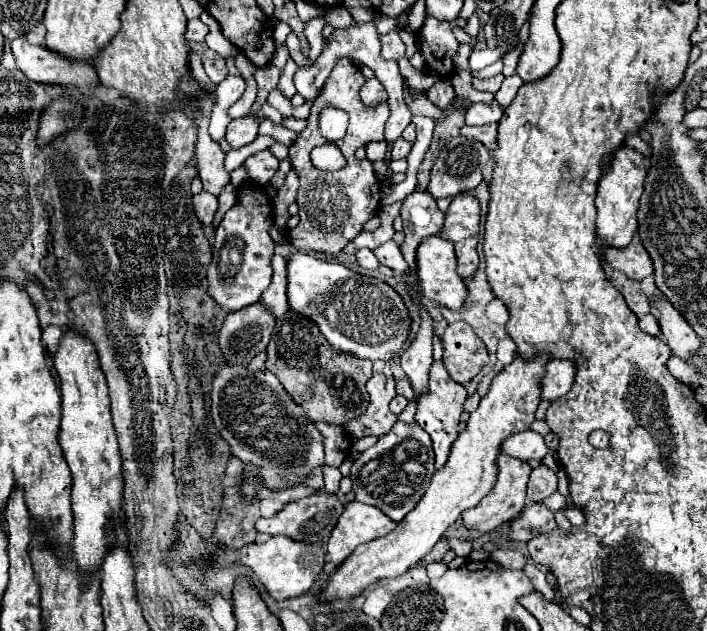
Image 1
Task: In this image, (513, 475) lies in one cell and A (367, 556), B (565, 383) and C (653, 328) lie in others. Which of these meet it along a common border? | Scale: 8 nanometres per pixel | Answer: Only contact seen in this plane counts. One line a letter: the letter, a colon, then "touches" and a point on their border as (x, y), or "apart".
A: touches (490, 488)
B: apart
C: apart

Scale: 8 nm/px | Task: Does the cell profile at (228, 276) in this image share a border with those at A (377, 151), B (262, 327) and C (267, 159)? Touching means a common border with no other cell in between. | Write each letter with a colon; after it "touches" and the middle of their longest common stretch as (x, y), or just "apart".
A: apart
B: touches (244, 307)
C: touches (259, 183)

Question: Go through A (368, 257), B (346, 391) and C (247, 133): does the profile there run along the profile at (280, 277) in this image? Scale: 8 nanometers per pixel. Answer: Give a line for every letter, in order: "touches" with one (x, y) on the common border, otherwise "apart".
A: apart
B: touches (283, 313)
C: apart

